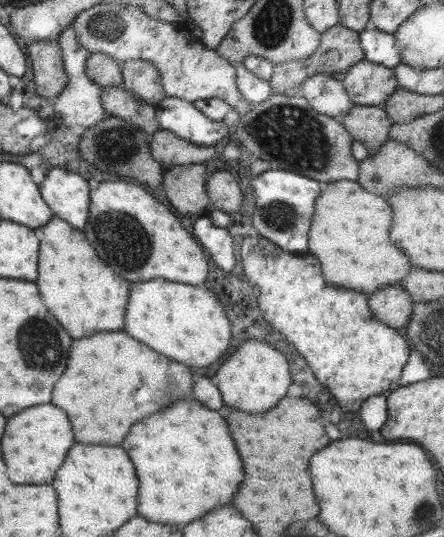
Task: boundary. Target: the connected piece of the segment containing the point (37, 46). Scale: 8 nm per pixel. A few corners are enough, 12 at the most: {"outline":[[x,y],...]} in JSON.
{"outline":[[57,39],[27,41],[36,94],[68,83]]}

